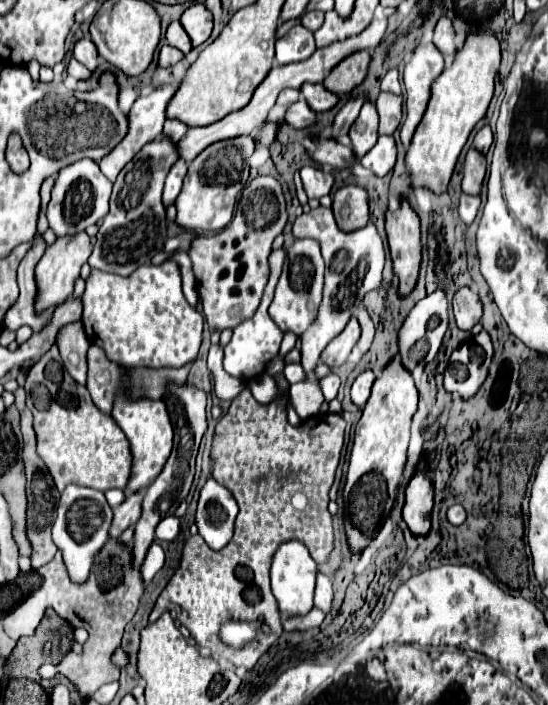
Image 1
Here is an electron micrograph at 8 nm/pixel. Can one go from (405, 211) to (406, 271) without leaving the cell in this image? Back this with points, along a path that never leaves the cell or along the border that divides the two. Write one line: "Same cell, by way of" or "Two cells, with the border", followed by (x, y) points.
Same cell, by way of (406, 241)

